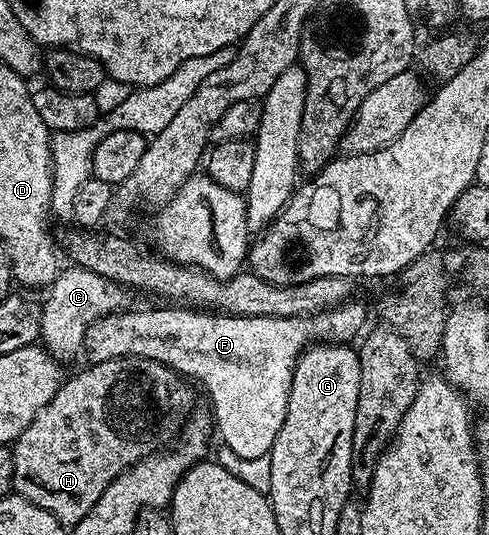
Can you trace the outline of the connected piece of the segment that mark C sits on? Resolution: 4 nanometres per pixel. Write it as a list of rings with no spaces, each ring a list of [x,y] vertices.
[[[73,264],[59,269],[56,280],[48,288],[50,294],[44,298],[42,305],[42,332],[41,341],[45,349],[49,350],[55,358],[67,360],[72,354],[83,349],[85,333],[98,318],[114,311],[127,311],[131,309],[131,291],[126,286],[112,282],[109,278],[100,276],[83,266]]]

